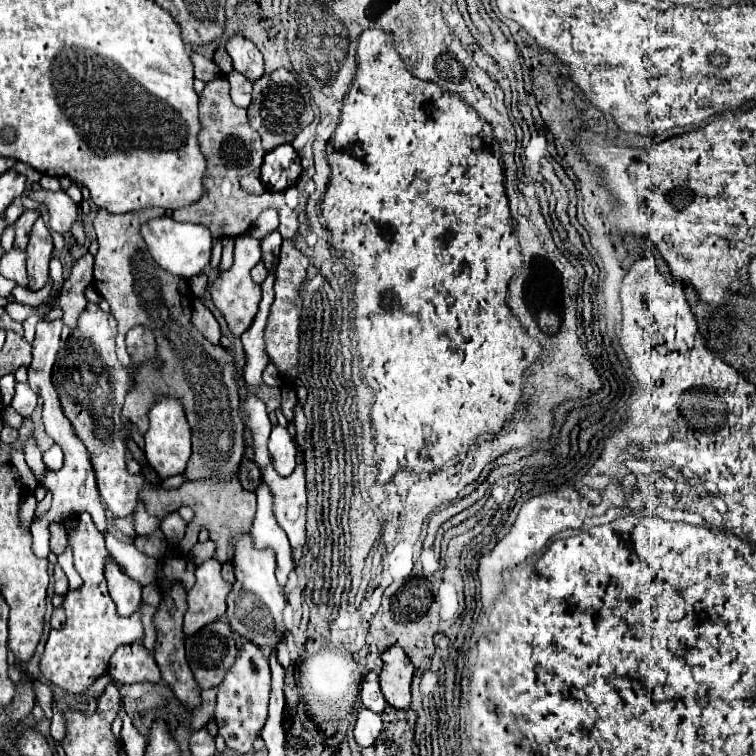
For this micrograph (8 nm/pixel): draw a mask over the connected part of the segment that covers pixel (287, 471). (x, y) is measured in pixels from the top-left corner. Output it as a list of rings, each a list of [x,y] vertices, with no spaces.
[[[275,426],[271,430],[271,438],[269,438],[269,454],[271,454],[271,462],[273,468],[277,470],[279,476],[291,476],[297,462],[295,462],[295,442],[289,434],[287,428],[283,426]]]

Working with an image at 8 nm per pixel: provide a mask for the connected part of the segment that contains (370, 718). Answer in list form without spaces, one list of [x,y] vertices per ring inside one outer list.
[[[363,708],[355,724],[355,740],[359,746],[373,746],[383,734],[383,720],[379,714]]]

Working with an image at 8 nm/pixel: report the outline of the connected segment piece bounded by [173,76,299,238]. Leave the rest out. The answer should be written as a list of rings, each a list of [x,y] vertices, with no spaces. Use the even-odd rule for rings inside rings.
[[[225,76],[209,82],[199,96],[201,108],[201,132],[199,132],[199,144],[207,158],[207,176],[205,176],[205,194],[197,204],[191,204],[187,208],[179,208],[173,212],[173,218],[179,222],[195,222],[205,224],[213,238],[237,238],[249,232],[259,218],[259,214],[267,208],[277,210],[279,214],[279,228],[277,232],[281,238],[293,238],[299,230],[299,214],[291,210],[285,204],[283,192],[267,192],[263,196],[253,196],[245,192],[239,184],[239,180],[257,170],[263,164],[265,150],[261,146],[259,132],[255,132],[247,122],[247,112],[243,108],[237,108],[231,102],[229,96],[229,82]]]

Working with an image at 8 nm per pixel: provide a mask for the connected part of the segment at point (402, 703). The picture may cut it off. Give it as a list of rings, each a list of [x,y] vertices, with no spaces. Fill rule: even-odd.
[[[391,646],[383,652],[383,672],[379,684],[387,704],[397,710],[407,710],[411,706],[411,678],[413,664],[399,646]]]

